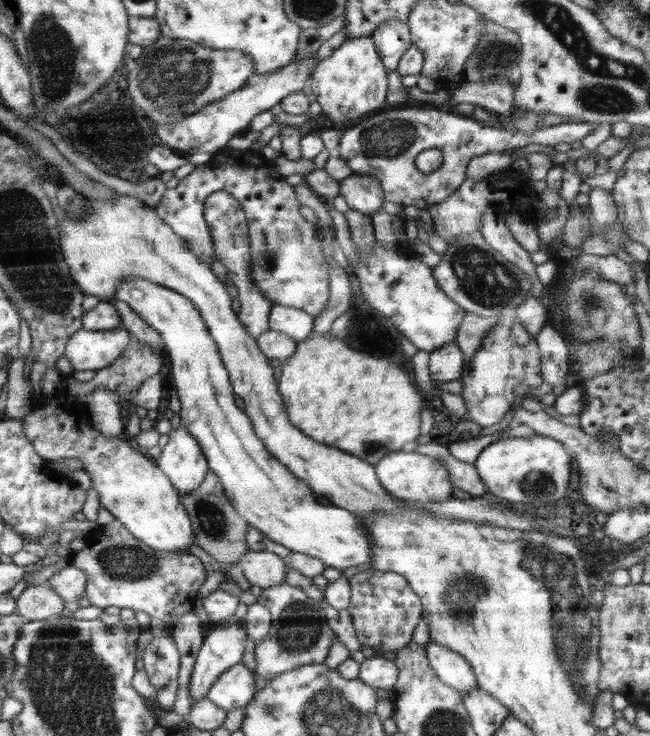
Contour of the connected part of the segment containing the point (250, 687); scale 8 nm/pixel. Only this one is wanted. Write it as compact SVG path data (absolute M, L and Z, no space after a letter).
M242 663L236 664L216 677L206 699L227 711L245 708L255 698L255 675Z

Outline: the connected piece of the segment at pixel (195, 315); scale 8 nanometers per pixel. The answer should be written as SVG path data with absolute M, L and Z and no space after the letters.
M128 276L115 287L114 299L121 300L132 307L144 322L160 335L163 349L172 367L173 386L181 402L180 426L186 428L202 449L207 458L209 470L214 472L222 483L225 495L234 510L246 519L250 527L256 527L270 541L286 546L324 561L327 566L346 570L360 564L370 564L374 539L368 525L359 515L334 504L324 505L316 501L316 493L310 490L306 481L292 474L277 458L268 452L264 441L256 436L250 417L235 403L228 369L222 362L218 347L208 332L200 311L189 299L178 292L149 282L144 278Z

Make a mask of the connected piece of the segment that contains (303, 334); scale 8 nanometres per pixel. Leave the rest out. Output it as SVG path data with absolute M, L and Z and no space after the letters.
M278 303L272 306L268 320L271 331L284 332L296 341L303 341L310 337L314 328L314 317L311 314Z

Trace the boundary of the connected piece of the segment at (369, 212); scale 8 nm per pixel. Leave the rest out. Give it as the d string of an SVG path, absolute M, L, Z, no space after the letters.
M354 173L339 184L340 193L351 210L372 217L381 212L384 194L380 184L372 177Z

